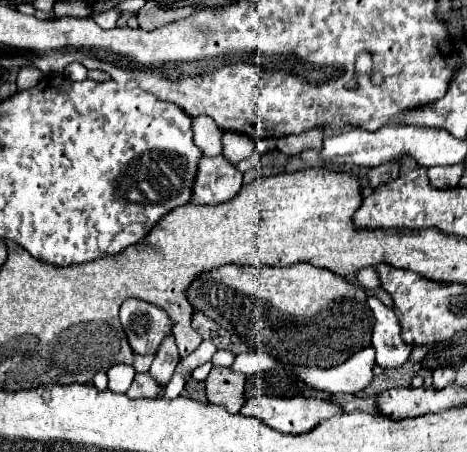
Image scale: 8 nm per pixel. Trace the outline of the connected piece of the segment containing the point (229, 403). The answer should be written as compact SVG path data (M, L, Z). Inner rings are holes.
M213 367L209 377L205 379L207 385L207 399L213 405L221 405L227 413L239 413L245 405L245 375Z

